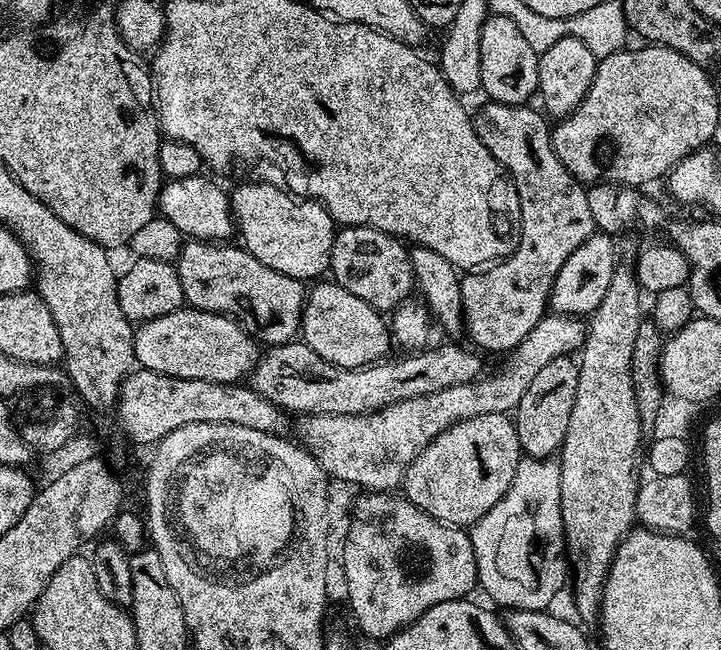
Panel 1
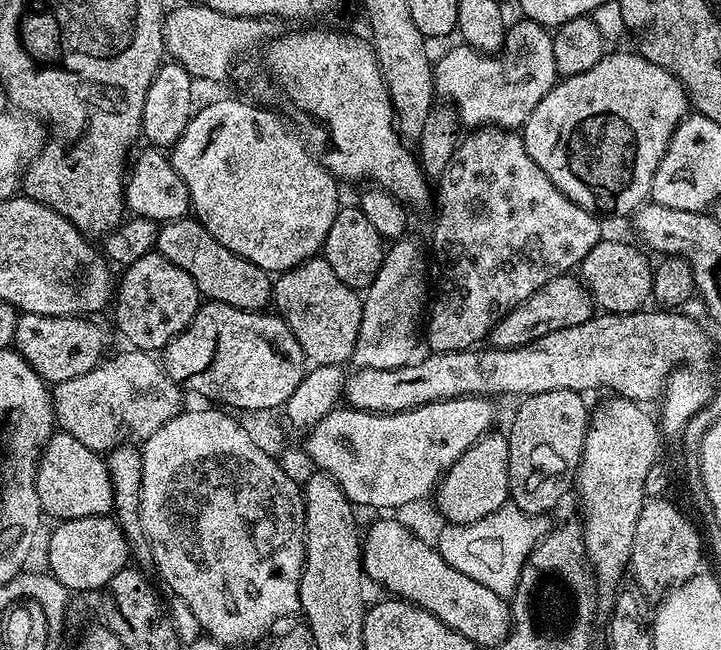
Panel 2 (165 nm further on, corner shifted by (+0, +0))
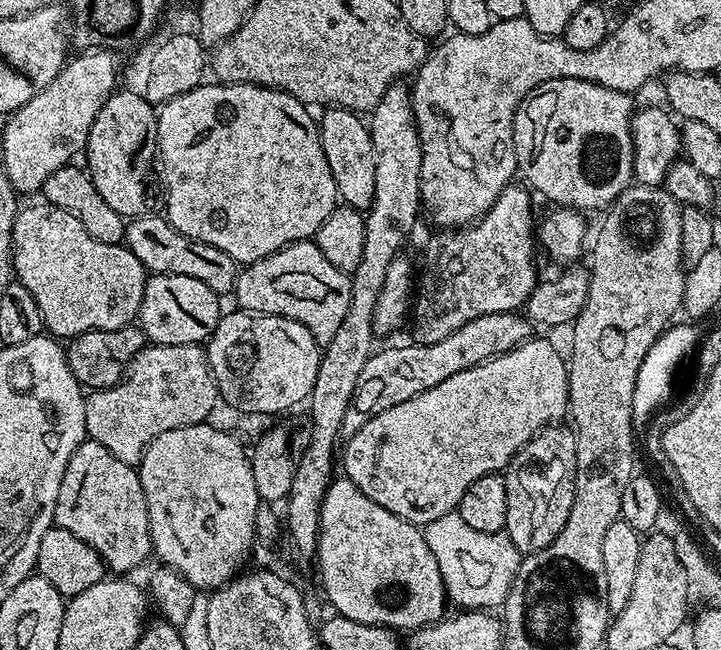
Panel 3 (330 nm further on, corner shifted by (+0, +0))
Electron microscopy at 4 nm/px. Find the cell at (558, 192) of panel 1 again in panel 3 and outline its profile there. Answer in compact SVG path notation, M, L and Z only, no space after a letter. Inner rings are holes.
M513 182L506 185L500 197L490 206L490 210L479 220L455 230L440 230L432 234L429 238L429 246L422 252L424 258L424 277L419 277L418 291L414 296L414 314L416 310L416 329L413 330L411 339L418 344L433 344L442 342L442 338L447 338L458 330L458 326L466 326L474 318L482 318L482 314L498 314L499 312L514 312L523 309L525 302L530 298L530 294L536 289L538 275L536 276L536 252L538 256L538 240L534 235L534 220L532 224L532 199L533 193L529 191L523 183Z

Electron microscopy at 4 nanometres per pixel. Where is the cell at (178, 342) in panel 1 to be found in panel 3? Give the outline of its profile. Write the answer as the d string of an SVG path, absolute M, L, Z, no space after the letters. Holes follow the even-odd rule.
M243 310L235 311L225 311L221 315L218 326L212 331L211 336L206 341L208 365L212 371L213 378L216 379L216 385L220 391L220 400L223 403L228 403L232 408L237 408L240 412L253 412L256 416L272 416L275 412L284 412L287 408L292 408L295 404L302 403L303 400L305 403L311 397L312 391L314 390L314 378L318 378L318 366L320 365L320 357L322 355L321 345L317 344L316 339L310 334L310 330L306 330L306 326L302 326L302 322L287 320L284 316L265 316Z

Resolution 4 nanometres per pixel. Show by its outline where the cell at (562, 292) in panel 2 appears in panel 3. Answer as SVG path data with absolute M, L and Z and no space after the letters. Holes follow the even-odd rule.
M519 311L482 314L482 318L466 322L466 326L458 326L458 330L442 338L442 342L407 342L397 348L373 351L366 366L362 366L362 374L358 374L358 386L354 386L354 398L346 410L343 435L354 435L374 418L374 414L382 414L382 410L390 410L390 406L398 406L398 402L406 402L406 398L414 398L414 394L422 394L422 390L446 382L453 374L462 374L462 370L470 370L470 366L478 366L492 356L514 350L533 335L532 331L534 328L528 317Z

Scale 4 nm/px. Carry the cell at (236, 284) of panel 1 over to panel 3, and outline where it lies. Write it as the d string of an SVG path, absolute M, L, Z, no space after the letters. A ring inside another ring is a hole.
M145 214L127 221L124 229L123 243L142 262L149 273L186 274L186 278L198 278L198 282L206 282L210 290L217 294L231 293L238 275L238 265L230 258L230 254L222 254L214 246L206 242L198 242L194 238L186 238L163 215Z

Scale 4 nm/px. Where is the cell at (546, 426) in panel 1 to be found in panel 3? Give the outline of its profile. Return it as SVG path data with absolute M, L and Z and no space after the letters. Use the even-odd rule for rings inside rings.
M557 422L540 429L536 437L514 454L503 473L506 482L506 522L504 532L512 539L517 553L537 552L566 526L570 506L576 497L576 434Z

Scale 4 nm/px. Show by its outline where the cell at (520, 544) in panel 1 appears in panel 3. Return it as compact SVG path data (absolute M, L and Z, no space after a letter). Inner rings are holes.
M459 511L446 514L423 525L426 546L438 562L449 601L466 610L492 610L501 607L513 584L518 553L512 539L505 532L480 532L463 521Z

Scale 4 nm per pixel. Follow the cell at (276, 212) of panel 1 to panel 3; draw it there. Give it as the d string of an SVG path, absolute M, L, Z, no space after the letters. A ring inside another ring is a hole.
M201 82L194 90L186 90L164 104L159 105L156 118L156 143L158 145L158 164L164 167L164 188L168 191L168 212L166 219L186 238L194 238L198 242L206 242L222 254L230 254L237 265L247 266L282 250L288 244L299 240L312 240L317 230L330 218L332 211L338 206L334 174L330 174L330 166L326 162L326 154L322 150L320 130L314 116L298 98L276 88L263 88L257 84L222 84L219 82Z

